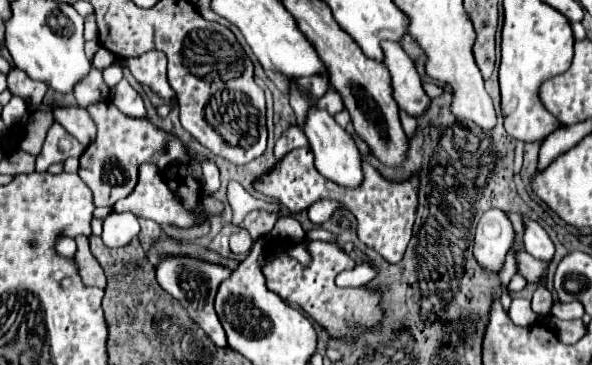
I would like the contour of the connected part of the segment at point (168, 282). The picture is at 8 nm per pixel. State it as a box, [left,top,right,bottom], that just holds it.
[157,258,231,348]

